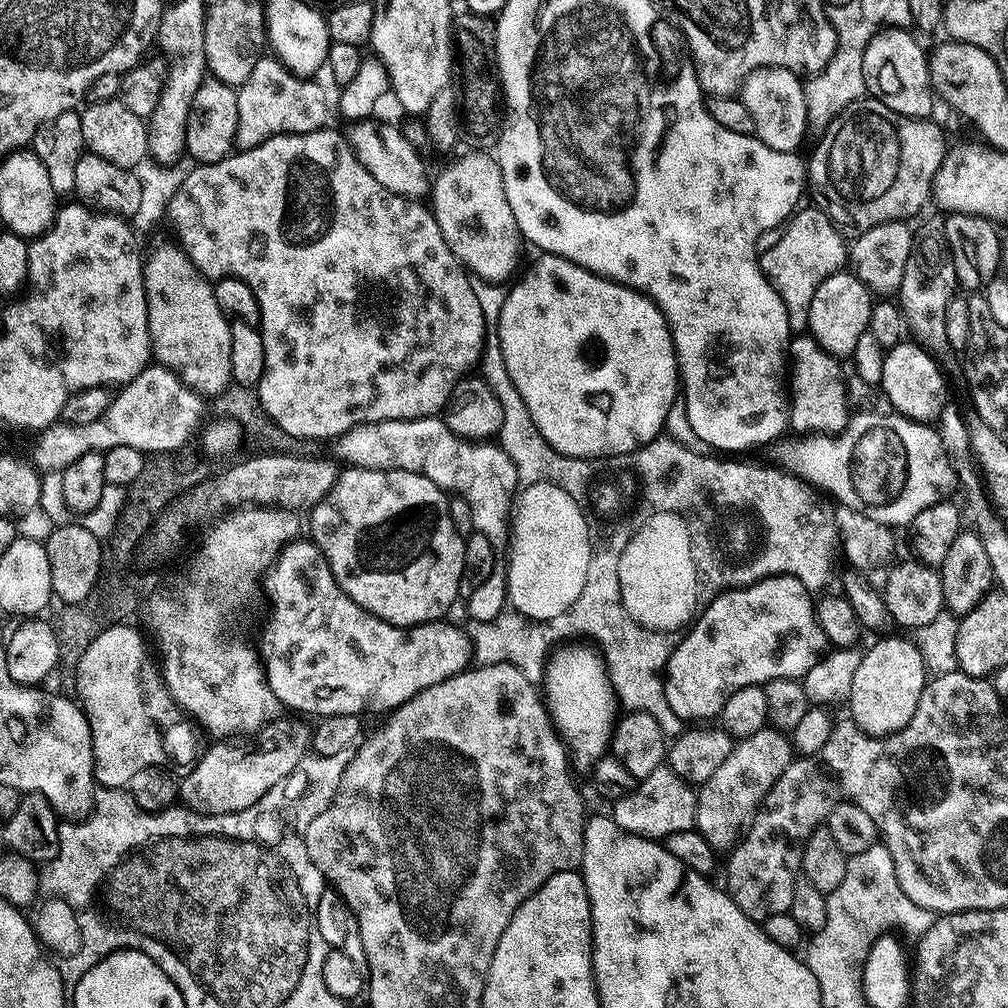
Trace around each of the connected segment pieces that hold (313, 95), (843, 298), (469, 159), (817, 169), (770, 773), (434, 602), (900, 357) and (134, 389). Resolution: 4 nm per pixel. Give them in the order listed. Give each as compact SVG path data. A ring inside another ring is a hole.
M275 55L261 56L258 66L250 70L250 78L236 88L238 98L238 130L236 148L256 148L270 138L290 134L317 132L328 121L328 96L315 79L295 76Z
M841 270L830 274L826 282L814 290L814 302L810 302L810 318L807 331L828 352L837 358L851 357L858 338L868 330L868 319L874 303L873 293L851 270Z
M468 152L454 161L452 165L435 173L430 184L430 211L438 222L438 230L442 230L442 238L446 238L446 246L458 257L460 263L475 279L493 282L504 282L516 268L520 260L520 244L522 237L518 230L518 222L514 222L514 210L510 210L510 202L506 202L506 190L502 182L500 166L495 155L484 152Z
M861 98L846 106L823 129L824 137L817 142L812 157L807 157L806 188L810 196L812 192L811 203L845 233L859 234L895 220L911 221L911 216L924 203L929 203L932 179L944 160L944 132L934 121L932 118L915 120L903 116L875 98Z
M766 726L758 730L758 734L739 741L726 762L722 762L722 766L718 766L714 774L710 774L705 784L699 785L696 798L696 831L704 835L712 848L731 849L752 823L752 817L774 786L774 782L778 782L778 778L784 773L786 766L792 764L793 759L792 741L778 728Z
M345 467L340 476L334 482L334 486L324 498L310 510L312 516L312 543L320 547L320 553L326 558L338 586L358 606L362 606L370 614L382 618L387 624L393 624L399 628L413 628L416 624L431 624L433 620L444 620L447 612L451 610L452 603L460 596L460 579L462 578L462 558L464 557L465 537L454 526L448 509L449 497L443 487L432 476L424 476L420 472L407 472L391 468L390 470L378 470L377 468Z
M905 342L887 349L882 362L882 378L879 387L882 396L893 404L895 411L917 424L939 421L945 404L949 403L948 388L944 376L936 365L937 357L919 342ZM884 388L884 392L883 392Z
M152 362L113 395L102 418L85 424L57 422L43 429L37 435L40 437L32 448L30 460L41 473L46 473L61 472L74 458L82 458L82 454L106 453L114 446L134 446L134 450L145 454L176 452L196 431L196 435L201 431L205 423L204 404L205 397L182 383L175 372Z

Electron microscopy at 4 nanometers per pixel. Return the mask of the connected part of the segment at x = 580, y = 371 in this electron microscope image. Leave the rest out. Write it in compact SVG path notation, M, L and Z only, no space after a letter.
M540 254L537 257L537 260L529 266L528 273L513 288L511 286L507 289L505 302L502 303L501 314L494 325L494 331L496 331L495 339L501 346L502 357L505 358L510 380L514 382L514 386L522 396L526 409L530 410L530 418L533 419L534 426L538 426L538 434L542 434L542 438L546 438L546 442L550 442L550 446L558 453L578 459L621 456L646 446L665 431L664 423L672 412L672 403L675 400L677 403L678 389L681 387L672 332L668 329L662 310L649 296L636 291L635 288L627 288L625 284L615 284L612 280L594 274L566 258L547 254Z

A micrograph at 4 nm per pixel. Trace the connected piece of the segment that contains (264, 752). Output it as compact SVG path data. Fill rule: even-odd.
M277 718L264 725L259 732L251 737L252 744L244 744L248 742L216 742L213 743L216 744L213 748L205 747L200 759L183 773L184 780L182 776L178 784L179 799L191 811L200 812L204 816L241 812L254 806L254 802L258 802L258 798L262 798L271 788L284 781L296 769L298 762L309 755L309 725L299 724L296 720L284 719Z

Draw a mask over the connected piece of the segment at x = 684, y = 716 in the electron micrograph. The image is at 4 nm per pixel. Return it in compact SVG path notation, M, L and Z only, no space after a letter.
M765 576L763 580L713 595L708 607L696 617L679 640L668 655L662 679L670 710L674 710L674 714L685 722L708 722L711 716L712 719L719 717L728 693L742 686L763 686L771 680L800 680L820 661L829 647L826 634L822 634L822 626L816 617L813 593L802 586L797 576Z

